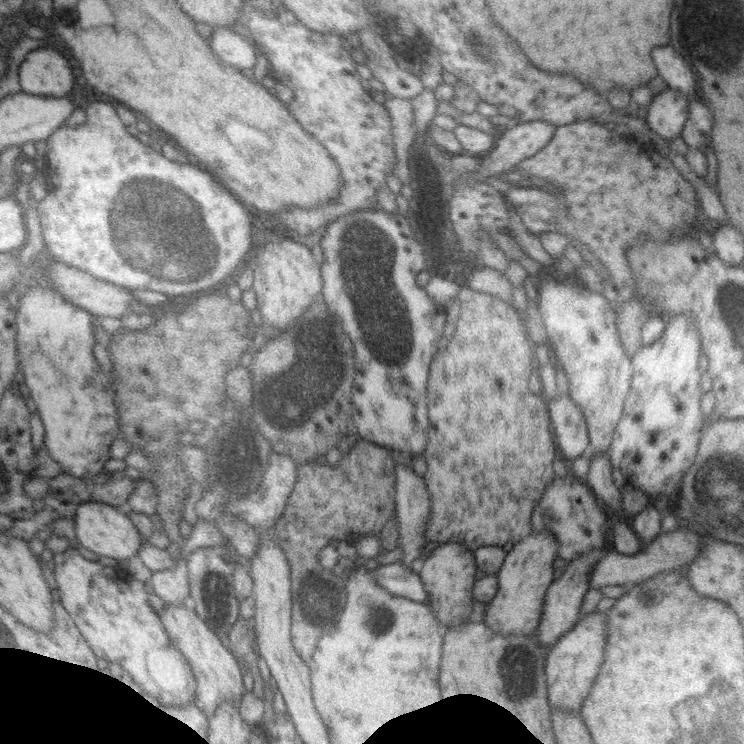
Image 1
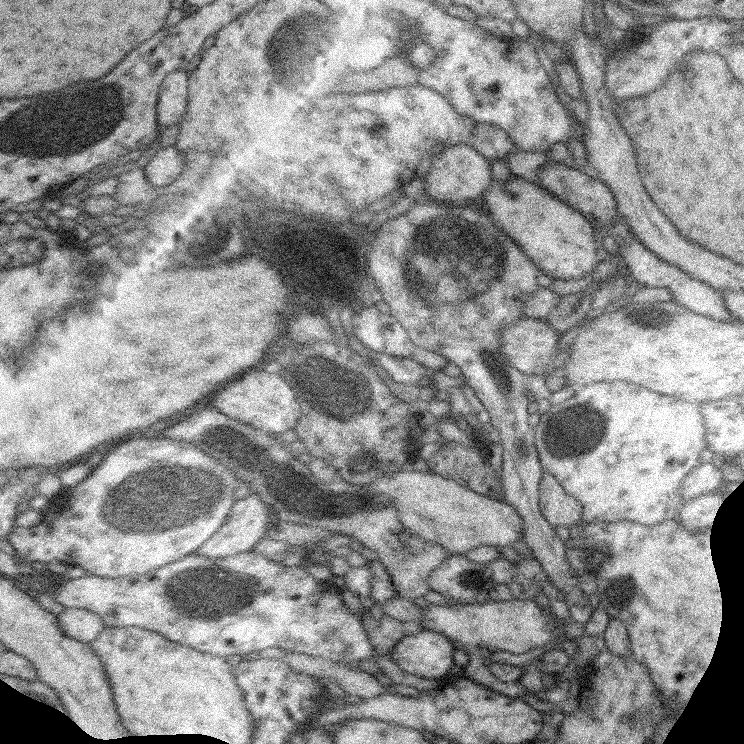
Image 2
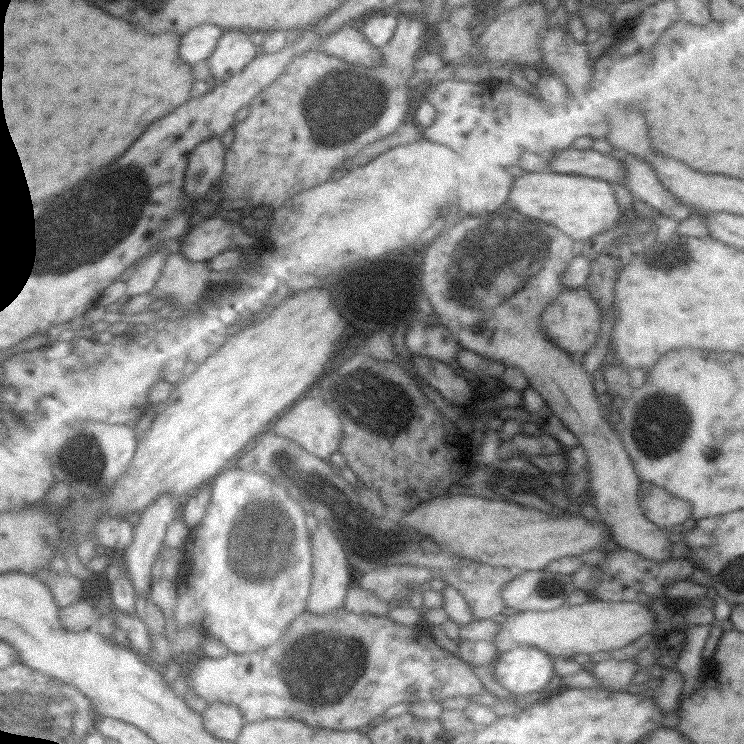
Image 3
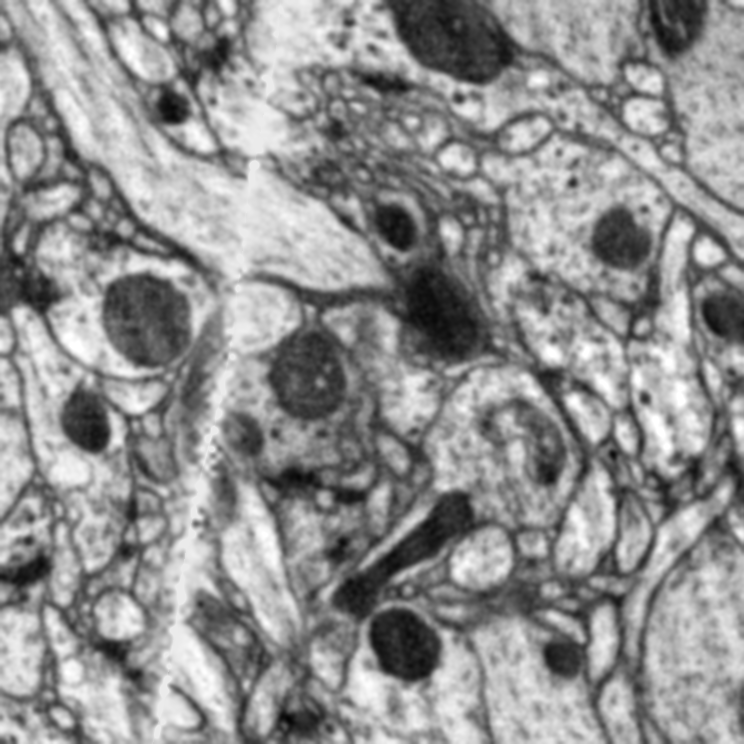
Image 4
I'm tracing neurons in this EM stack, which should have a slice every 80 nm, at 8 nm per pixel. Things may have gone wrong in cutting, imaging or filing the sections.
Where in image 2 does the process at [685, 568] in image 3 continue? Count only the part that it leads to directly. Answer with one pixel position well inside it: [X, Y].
[529, 578]

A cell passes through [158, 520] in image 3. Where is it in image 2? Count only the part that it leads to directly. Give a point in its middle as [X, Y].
[3, 505]

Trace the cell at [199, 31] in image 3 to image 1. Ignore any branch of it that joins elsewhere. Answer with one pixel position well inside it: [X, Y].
[676, 73]

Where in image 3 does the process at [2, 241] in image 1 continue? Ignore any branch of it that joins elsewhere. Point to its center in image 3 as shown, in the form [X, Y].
[225, 722]

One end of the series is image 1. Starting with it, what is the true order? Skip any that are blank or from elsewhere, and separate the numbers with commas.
1, 4, 2, 3

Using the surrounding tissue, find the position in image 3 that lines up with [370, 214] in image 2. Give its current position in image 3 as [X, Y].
[415, 238]

